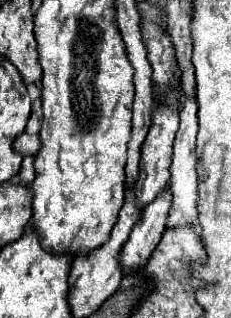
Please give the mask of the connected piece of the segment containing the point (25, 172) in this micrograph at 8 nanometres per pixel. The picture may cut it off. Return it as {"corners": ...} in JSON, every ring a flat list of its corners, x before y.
{"corners":[[25,156,23,158,18,177,20,184,26,187,31,186,33,180,35,179,34,157]]}

